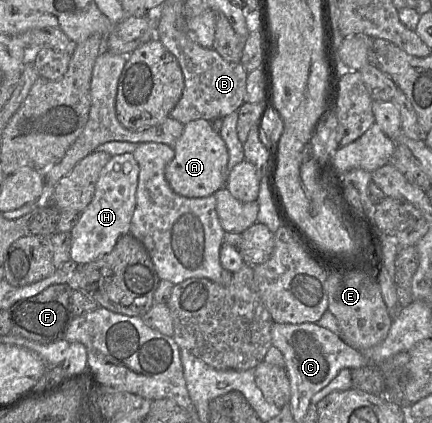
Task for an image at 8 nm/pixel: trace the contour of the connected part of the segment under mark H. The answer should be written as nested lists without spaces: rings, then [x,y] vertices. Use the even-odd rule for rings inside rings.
[[[132,153],[111,156],[100,172],[92,201],[80,214],[71,230],[70,258],[79,266],[93,262],[115,247],[118,239],[130,232],[136,206],[139,165]]]

